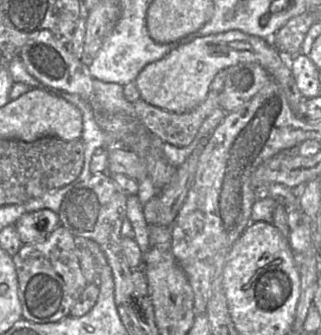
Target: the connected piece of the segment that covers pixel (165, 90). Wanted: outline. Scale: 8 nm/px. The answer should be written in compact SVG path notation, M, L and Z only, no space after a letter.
M238 30L198 37L182 44L164 58L145 66L134 83L140 99L156 108L183 114L199 106L209 93L209 86L222 70L240 63L257 63L281 87L291 111L298 118L305 116L304 97L292 76L289 59L280 54L271 44L259 37Z

